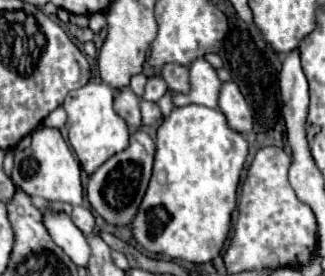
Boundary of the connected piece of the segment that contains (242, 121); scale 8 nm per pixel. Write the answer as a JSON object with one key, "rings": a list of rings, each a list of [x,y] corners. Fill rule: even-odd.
{"rings":[[[224,83],[220,91],[220,111],[224,113],[230,129],[238,133],[252,131],[252,111],[248,103],[244,101],[240,89],[236,83]]]}

